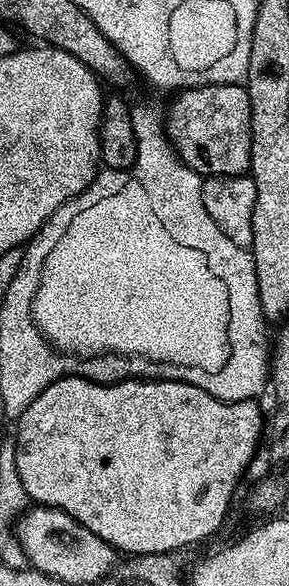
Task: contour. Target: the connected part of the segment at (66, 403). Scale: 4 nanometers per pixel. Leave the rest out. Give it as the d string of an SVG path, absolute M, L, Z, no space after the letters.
M61 377L58 381L53 381L48 387L44 387L44 391L40 391L40 395L36 395L36 399L32 399L32 403L28 403L28 407L17 418L16 429L17 441L16 449L16 468L20 473L20 480L24 483L24 490L27 491L29 500L34 505L46 505L49 509L59 509L68 515L72 515L72 519L76 519L76 523L80 523L84 527L88 527L88 531L92 531L92 535L96 535L100 539L104 539L104 543L108 543L111 547L122 555L145 555L148 553L169 553L177 554L177 549L186 549L189 545L198 545L201 541L206 541L222 524L226 521L226 512L230 509L230 500L234 497L234 492L238 489L238 480L242 477L242 472L250 465L250 460L254 457L254 452L258 449L258 440L262 437L262 409L258 406L257 400L252 401L221 401L212 395L208 395L208 391L200 391L200 387L196 387L192 383L184 383L183 381L159 381L157 379L131 379L128 381L116 381L112 385L102 385L98 381L89 381L83 377Z

